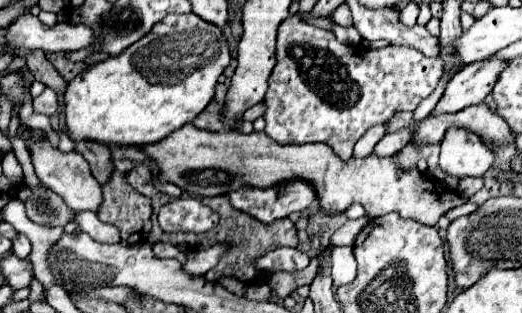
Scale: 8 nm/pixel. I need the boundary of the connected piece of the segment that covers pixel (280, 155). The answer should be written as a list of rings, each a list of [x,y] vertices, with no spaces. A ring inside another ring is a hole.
[[[185,124],[173,132],[173,136],[167,136],[157,144],[139,146],[139,150],[159,168],[159,182],[171,182],[201,198],[227,194],[243,184],[267,188],[281,180],[301,176],[317,188],[319,204],[329,212],[345,212],[351,204],[359,202],[371,220],[395,210],[401,214],[401,218],[411,218],[427,226],[435,226],[449,208],[465,202],[465,198],[461,198],[457,192],[441,186],[435,180],[423,178],[425,174],[417,170],[401,172],[391,158],[367,156],[361,160],[351,158],[349,162],[341,162],[341,158],[337,158],[327,144],[281,146],[275,140],[269,140],[269,136],[263,132],[251,132],[245,136],[233,130],[207,132],[195,128],[193,124]]]

